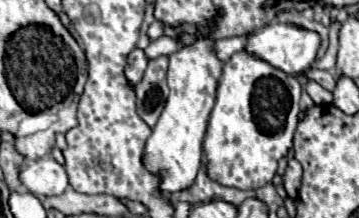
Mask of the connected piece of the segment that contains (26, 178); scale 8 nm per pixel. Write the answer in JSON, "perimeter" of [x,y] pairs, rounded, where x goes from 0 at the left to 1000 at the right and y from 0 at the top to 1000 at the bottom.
{"perimeter":[[[114,720],[97,739],[75,739],[53,775],[53,830],[103,904],[148,904],[170,894],[187,849],[187,784],[148,720]]]}

